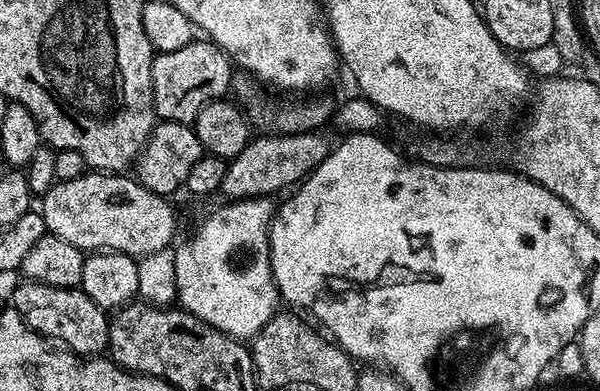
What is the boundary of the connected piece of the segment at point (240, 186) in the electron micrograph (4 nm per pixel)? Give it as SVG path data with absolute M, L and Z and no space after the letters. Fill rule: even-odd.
M319 130L274 135L250 139L240 154L226 165L221 192L228 194L228 199L267 198L289 185L292 187L320 166L333 149L333 142Z

